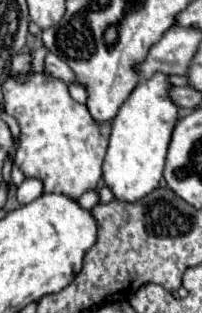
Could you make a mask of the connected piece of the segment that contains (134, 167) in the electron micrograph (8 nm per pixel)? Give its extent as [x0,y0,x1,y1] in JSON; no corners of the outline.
[104,71,178,201]

